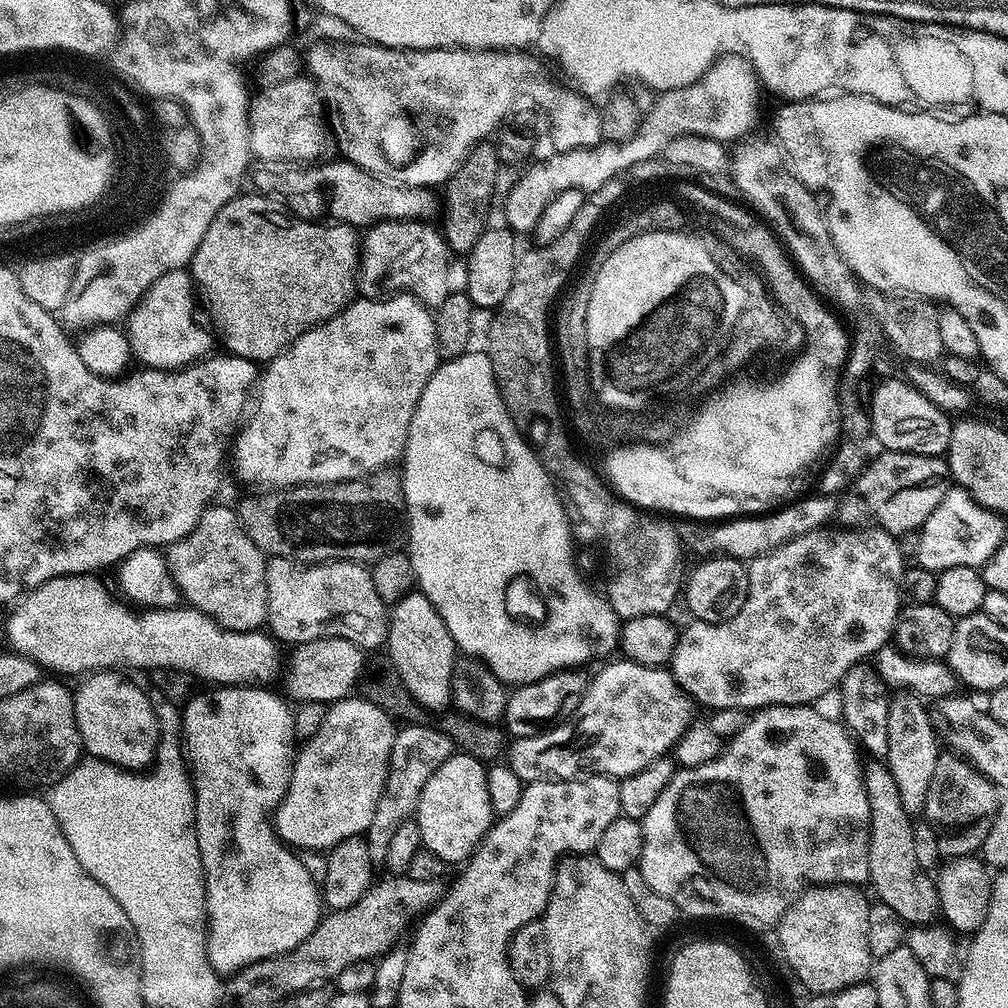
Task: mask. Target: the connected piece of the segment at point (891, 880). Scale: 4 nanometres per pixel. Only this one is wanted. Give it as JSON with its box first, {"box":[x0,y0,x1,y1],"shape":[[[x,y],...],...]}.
{"box":[863,762,940,926],"shape":[[[872,762],[863,769],[864,785],[870,802],[872,819],[868,838],[868,879],[870,888],[876,891],[875,899],[890,906],[905,925],[919,926],[933,923],[940,910],[933,877],[920,872],[920,860],[916,857],[916,836],[912,833],[910,814],[902,806],[898,786],[890,774],[887,763]]]}

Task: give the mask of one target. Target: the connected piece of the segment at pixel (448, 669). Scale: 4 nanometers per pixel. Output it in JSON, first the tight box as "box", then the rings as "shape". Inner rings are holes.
{"box":[387,590,458,714],"shape":[[[413,590],[391,605],[387,648],[387,659],[391,660],[398,674],[402,674],[406,690],[410,690],[429,713],[436,714],[453,703],[452,672],[458,661],[458,649],[450,630],[446,630],[446,622],[423,592]]]}

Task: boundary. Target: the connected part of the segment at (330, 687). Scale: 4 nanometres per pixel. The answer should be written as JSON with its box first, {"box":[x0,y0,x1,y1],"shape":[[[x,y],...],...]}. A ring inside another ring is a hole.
{"box":[284,638,366,702],"shape":[[[346,638],[311,640],[308,644],[297,644],[291,649],[288,669],[284,672],[284,688],[296,702],[331,702],[353,695],[366,668],[365,653]]]}

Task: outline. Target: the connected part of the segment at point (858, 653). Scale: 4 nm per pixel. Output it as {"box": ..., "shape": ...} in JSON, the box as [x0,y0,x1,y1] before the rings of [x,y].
{"box":[670,526,906,710],"shape":[[[825,526],[810,534],[802,534],[766,554],[755,556],[747,565],[748,593],[746,602],[742,602],[742,610],[738,610],[738,614],[721,620],[719,624],[692,622],[685,632],[683,629],[679,633],[676,649],[670,661],[670,671],[673,678],[680,683],[680,687],[692,697],[697,705],[705,704],[708,710],[717,708],[759,710],[769,708],[771,704],[811,705],[819,696],[826,695],[831,688],[833,691],[855,664],[875,657],[876,653],[893,639],[896,617],[900,615],[902,607],[900,579],[906,567],[906,558],[900,553],[899,539],[879,526],[871,526],[872,528],[836,527]]]}

